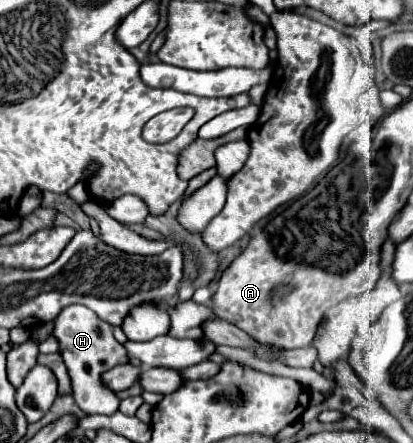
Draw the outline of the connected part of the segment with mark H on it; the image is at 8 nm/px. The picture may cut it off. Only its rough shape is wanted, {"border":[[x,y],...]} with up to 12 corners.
{"border":[[82,304],[56,316],[52,336],[84,414],[114,414],[102,374],[126,364],[112,326]]}

